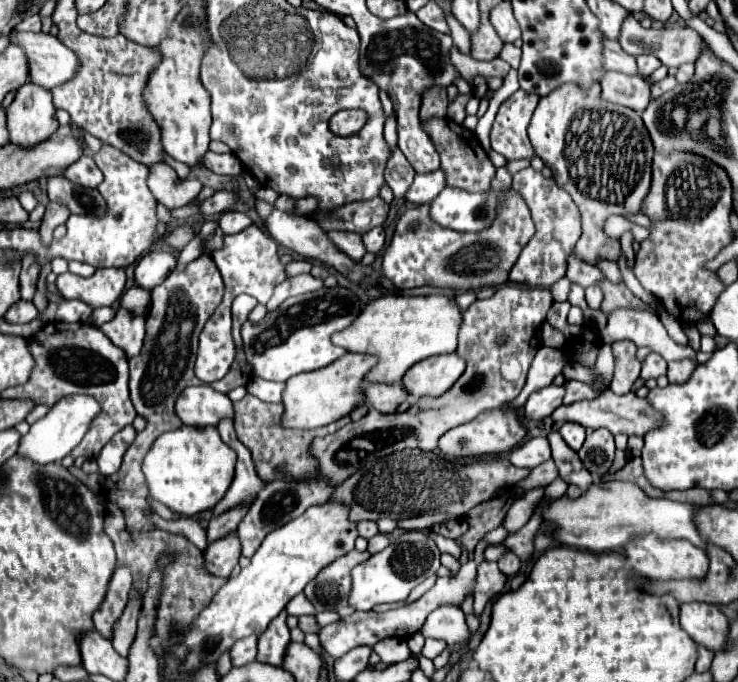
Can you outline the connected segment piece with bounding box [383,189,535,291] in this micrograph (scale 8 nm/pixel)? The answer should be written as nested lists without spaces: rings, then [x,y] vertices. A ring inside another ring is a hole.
[[[515,189],[503,195],[503,207],[499,207],[495,223],[491,223],[487,231],[479,233],[459,233],[445,227],[437,227],[437,223],[431,223],[429,205],[421,205],[401,215],[391,245],[383,255],[383,273],[397,289],[431,285],[439,289],[451,287],[467,291],[503,285],[507,283],[515,259],[519,257],[521,249],[527,245],[533,233],[535,225],[529,207]]]

